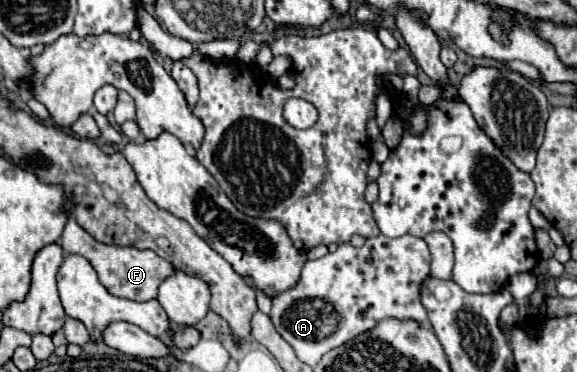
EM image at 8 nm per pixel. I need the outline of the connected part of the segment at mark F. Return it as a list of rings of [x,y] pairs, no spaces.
[[[68,218],[68,224],[66,224],[64,234],[58,244],[62,246],[64,252],[82,254],[84,258],[88,258],[88,262],[94,266],[102,286],[106,286],[106,290],[110,290],[110,294],[114,294],[116,298],[126,298],[126,300],[134,300],[134,302],[154,300],[154,298],[158,298],[158,286],[162,284],[162,280],[174,272],[170,262],[166,262],[152,250],[136,250],[130,246],[108,246],[108,244],[94,240],[86,230],[82,230],[76,224],[74,218]]]

